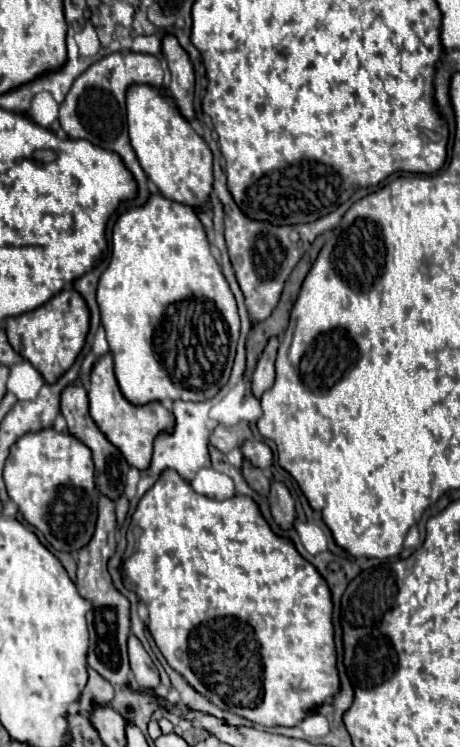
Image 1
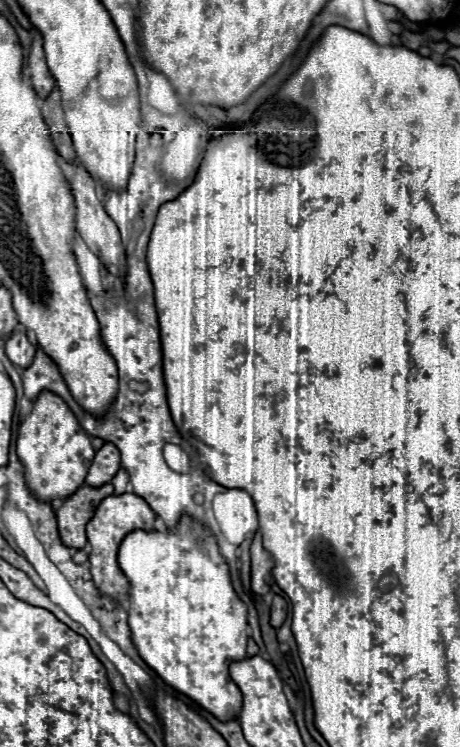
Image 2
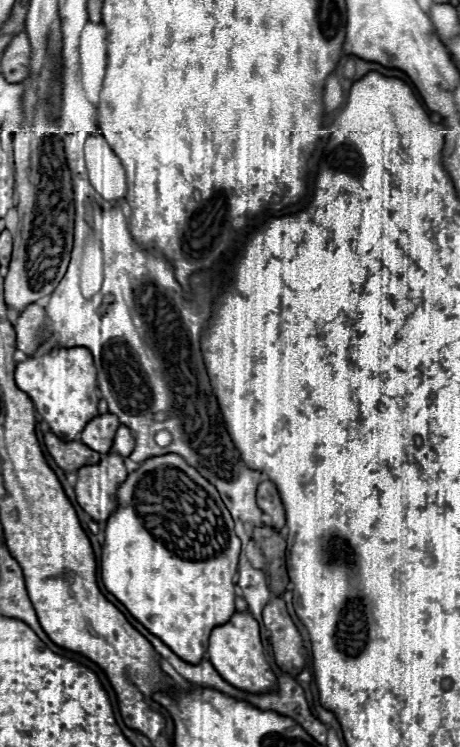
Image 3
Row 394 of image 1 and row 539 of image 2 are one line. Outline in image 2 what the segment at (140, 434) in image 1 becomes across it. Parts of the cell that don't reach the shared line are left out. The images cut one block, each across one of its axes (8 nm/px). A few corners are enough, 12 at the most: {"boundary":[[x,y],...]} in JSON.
{"boundary":[[108,496],[86,526],[88,562],[100,594],[124,604],[128,578],[118,548],[154,530],[146,500]]}

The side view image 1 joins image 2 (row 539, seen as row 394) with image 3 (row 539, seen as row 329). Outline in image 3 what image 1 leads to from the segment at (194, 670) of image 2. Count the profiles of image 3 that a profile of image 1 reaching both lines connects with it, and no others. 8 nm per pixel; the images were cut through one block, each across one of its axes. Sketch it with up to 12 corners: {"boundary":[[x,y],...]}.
{"boundary":[[174,454],[118,486],[102,582],[198,664],[240,538]]}

